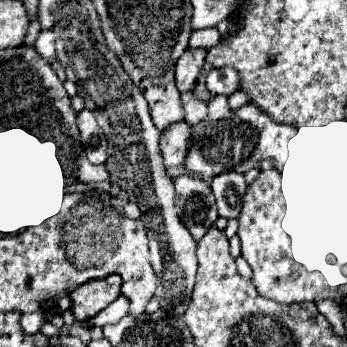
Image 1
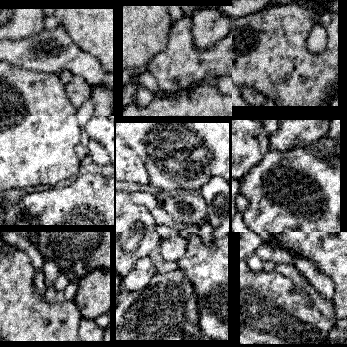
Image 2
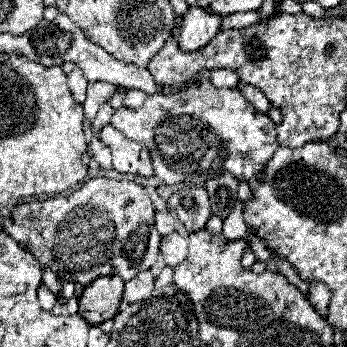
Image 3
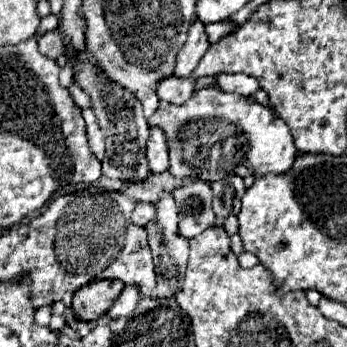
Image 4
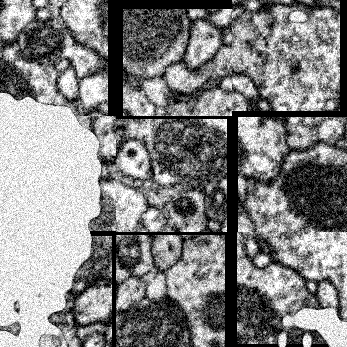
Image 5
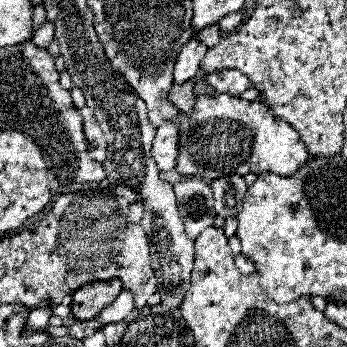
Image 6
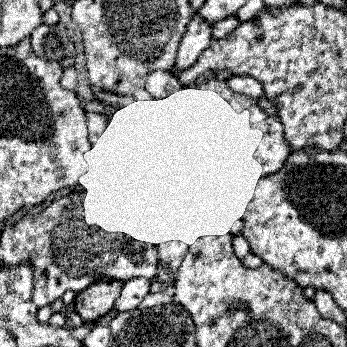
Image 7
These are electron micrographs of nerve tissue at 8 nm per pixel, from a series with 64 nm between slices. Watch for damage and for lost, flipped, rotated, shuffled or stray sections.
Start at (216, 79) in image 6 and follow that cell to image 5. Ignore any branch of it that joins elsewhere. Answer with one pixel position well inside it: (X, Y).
(242, 83)

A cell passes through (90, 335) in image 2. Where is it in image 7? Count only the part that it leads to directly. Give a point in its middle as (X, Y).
(99, 340)

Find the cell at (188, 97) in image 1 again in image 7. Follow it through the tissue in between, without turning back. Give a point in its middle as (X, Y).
(161, 85)

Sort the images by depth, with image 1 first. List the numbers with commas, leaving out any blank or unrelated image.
1, 6, 4, 7, 5, 3, 2

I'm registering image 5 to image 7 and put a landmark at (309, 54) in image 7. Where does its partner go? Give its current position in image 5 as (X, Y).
(301, 48)

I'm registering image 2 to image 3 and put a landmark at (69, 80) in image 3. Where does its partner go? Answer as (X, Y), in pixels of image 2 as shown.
(66, 88)

